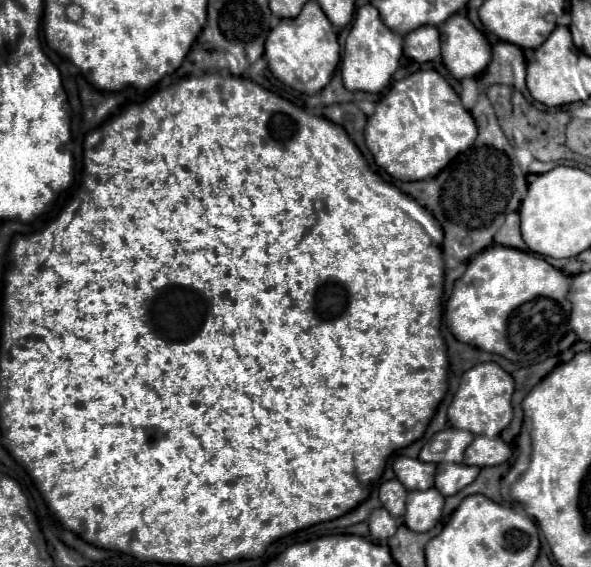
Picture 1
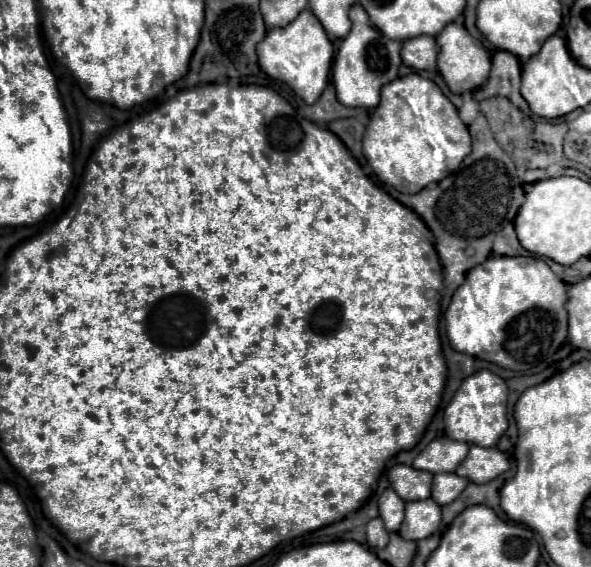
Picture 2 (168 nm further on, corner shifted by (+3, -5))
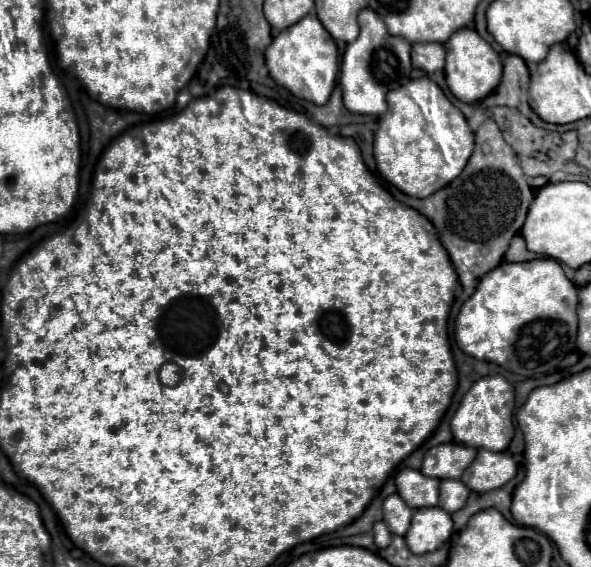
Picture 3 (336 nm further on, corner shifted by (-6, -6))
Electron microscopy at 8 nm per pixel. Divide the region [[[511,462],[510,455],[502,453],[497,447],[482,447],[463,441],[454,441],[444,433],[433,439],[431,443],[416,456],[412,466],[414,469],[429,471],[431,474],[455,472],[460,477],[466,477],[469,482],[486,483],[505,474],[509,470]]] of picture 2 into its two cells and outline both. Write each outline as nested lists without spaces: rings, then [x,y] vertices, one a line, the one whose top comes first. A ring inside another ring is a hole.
[[[444,433],[433,439],[431,443],[416,456],[412,466],[414,469],[429,471],[431,474],[456,472],[460,463],[469,453],[469,443],[454,441]]]
[[[469,444],[469,453],[464,462],[458,465],[456,472],[469,482],[486,483],[505,474],[509,470],[510,455],[502,453],[497,447],[482,447]]]

